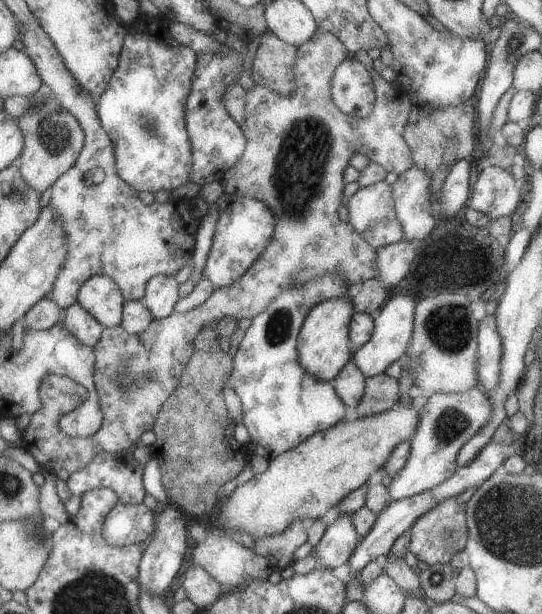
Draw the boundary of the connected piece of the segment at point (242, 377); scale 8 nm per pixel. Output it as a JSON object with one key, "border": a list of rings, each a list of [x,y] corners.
{"border":[[[326,275],[299,287],[287,287],[260,314],[254,316],[250,326],[244,331],[237,351],[232,356],[233,365],[228,382],[239,396],[243,411],[241,423],[249,434],[248,446],[253,454],[264,456],[269,461],[294,448],[314,433],[322,432],[344,420],[344,404],[334,392],[331,382],[321,381],[299,365],[297,340],[308,311],[327,298],[346,295],[347,288],[338,275]]]}

